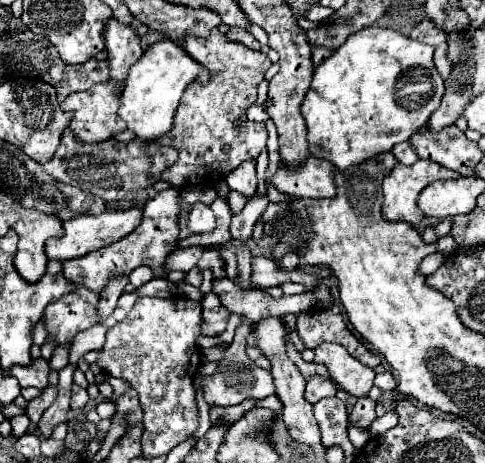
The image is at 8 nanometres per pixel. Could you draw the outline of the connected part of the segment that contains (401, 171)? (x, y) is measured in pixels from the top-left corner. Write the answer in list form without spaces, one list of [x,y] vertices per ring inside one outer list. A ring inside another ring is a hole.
[[[419,159],[419,161],[413,163],[413,165],[401,165],[401,163],[397,163],[397,165],[393,167],[393,171],[383,179],[383,185],[381,185],[381,187],[383,187],[383,217],[385,217],[387,221],[393,221],[393,223],[405,221],[405,223],[409,223],[409,225],[419,225],[421,219],[425,217],[423,211],[421,211],[419,205],[417,205],[419,193],[421,193],[429,183],[433,183],[433,181],[439,181],[439,179],[457,179],[457,177],[461,177],[461,175],[457,175],[455,171],[451,171],[451,169],[447,169],[447,167],[441,167],[441,165],[435,163],[435,161]]]

